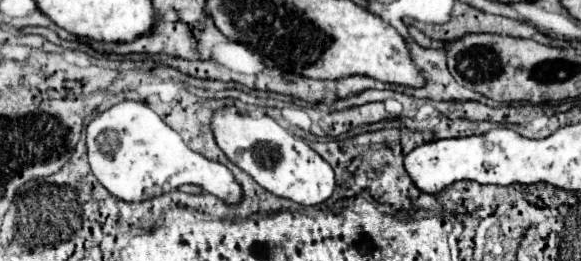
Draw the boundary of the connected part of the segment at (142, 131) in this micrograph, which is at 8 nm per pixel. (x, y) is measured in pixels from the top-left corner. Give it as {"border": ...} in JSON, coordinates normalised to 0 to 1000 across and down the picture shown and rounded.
{"border":[[[208,387],[184,425],[170,433],[153,479],[150,479],[150,571],[153,571],[153,625],[157,655],[167,678],[167,693],[198,755],[212,770],[246,770],[260,762],[267,747],[308,724],[312,709],[343,709],[349,732],[384,762],[391,785],[404,785],[415,770],[415,709],[401,686],[398,655],[373,625],[360,617],[356,602],[329,579],[305,502],[298,502],[291,479],[281,471],[281,456],[250,395],[243,387]]]}

